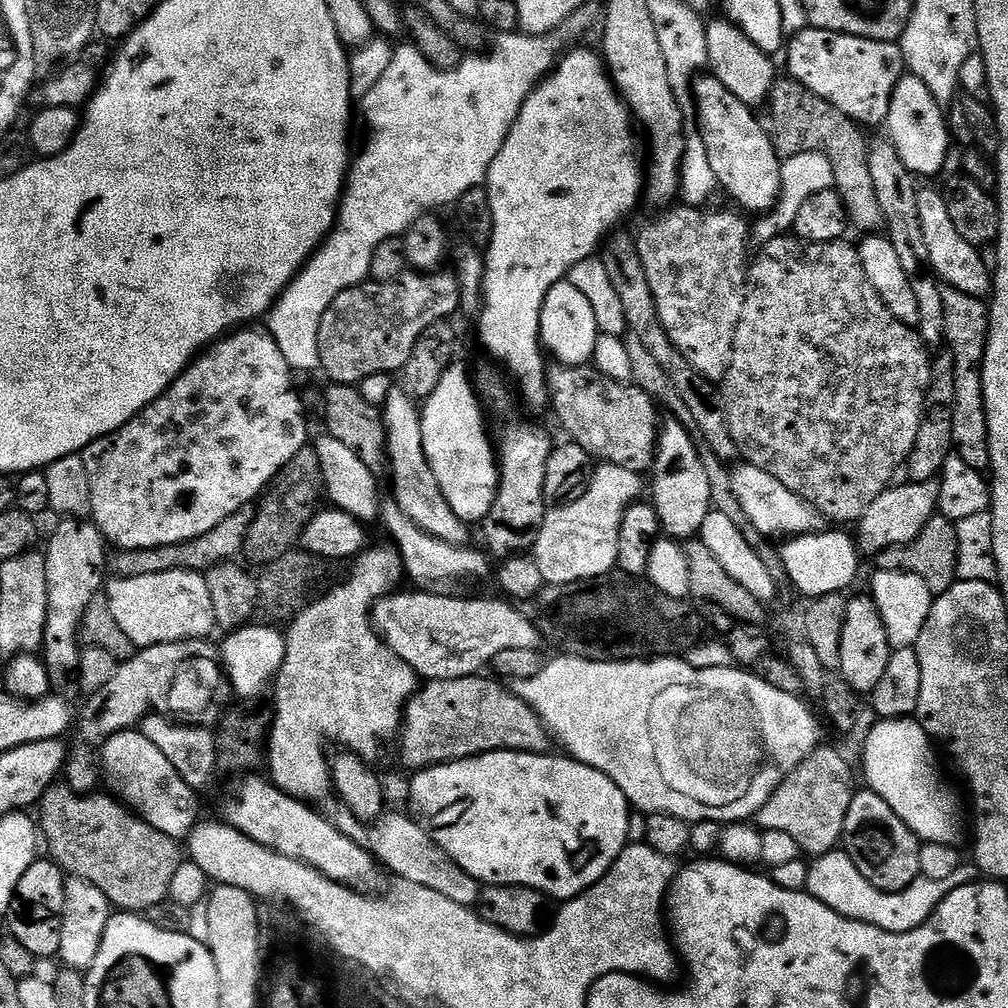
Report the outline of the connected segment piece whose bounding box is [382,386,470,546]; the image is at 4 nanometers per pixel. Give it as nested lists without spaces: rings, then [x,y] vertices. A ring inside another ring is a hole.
[[[393,387],[390,398],[382,406],[384,425],[388,428],[387,463],[392,464],[391,499],[400,507],[402,514],[410,518],[426,534],[447,544],[464,546],[469,543],[469,525],[454,514],[447,504],[434,470],[423,450],[421,409],[417,401],[408,395],[403,387]]]

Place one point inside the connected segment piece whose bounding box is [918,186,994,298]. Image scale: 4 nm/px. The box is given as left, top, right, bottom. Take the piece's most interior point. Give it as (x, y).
(957, 263)

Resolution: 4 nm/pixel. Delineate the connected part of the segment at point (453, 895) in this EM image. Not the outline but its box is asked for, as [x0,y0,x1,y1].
[334,806,482,908]

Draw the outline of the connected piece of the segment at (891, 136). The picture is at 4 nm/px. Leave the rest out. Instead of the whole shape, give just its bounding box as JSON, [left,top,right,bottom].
[886,74,950,178]

